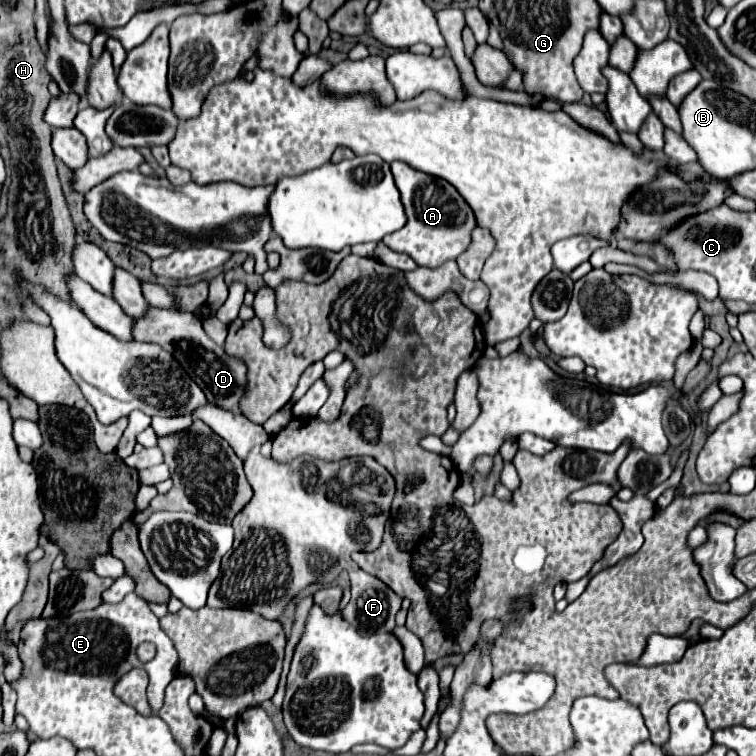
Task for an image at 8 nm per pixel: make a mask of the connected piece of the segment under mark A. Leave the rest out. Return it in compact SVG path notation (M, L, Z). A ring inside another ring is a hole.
M393 161L391 173L405 205L407 225L395 233L385 235L383 243L397 253L409 255L417 265L423 267L439 267L447 259L457 259L467 249L471 231L475 229L475 215L471 207L463 201L451 183L421 173L403 161Z

